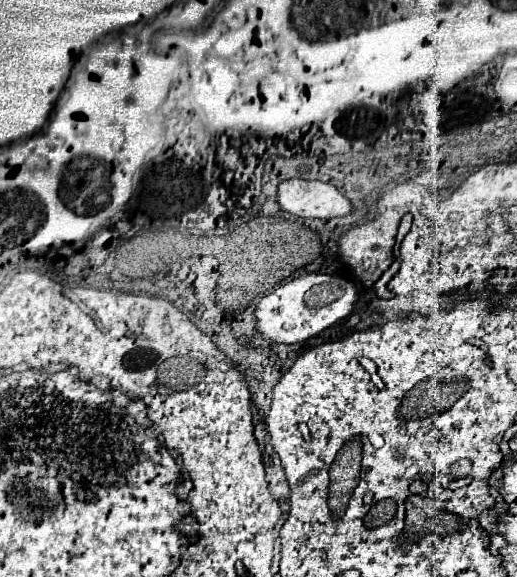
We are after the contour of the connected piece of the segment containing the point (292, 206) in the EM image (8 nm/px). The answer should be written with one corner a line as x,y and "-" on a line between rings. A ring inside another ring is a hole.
290,179
280,183
278,203
282,211
296,217
332,219
354,211
352,201
334,185
306,179

